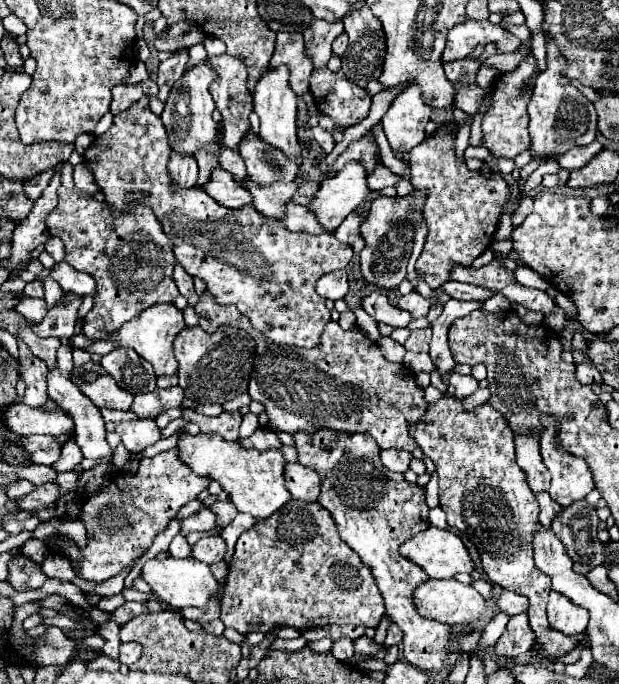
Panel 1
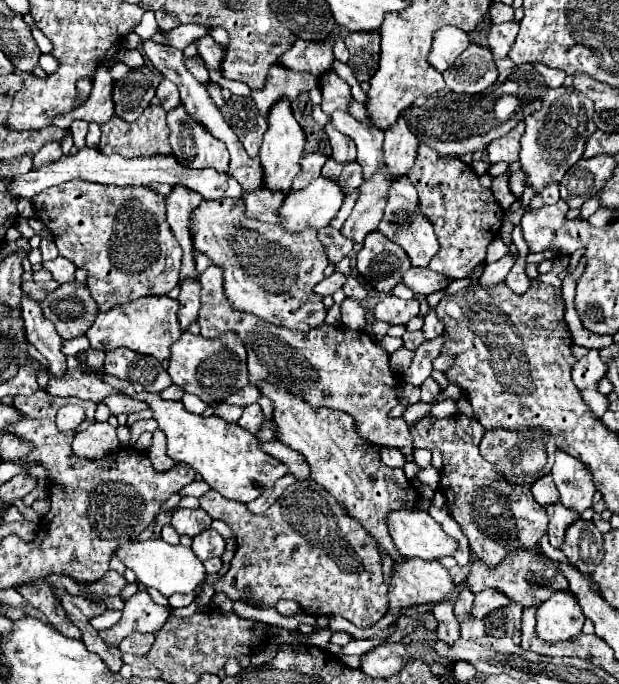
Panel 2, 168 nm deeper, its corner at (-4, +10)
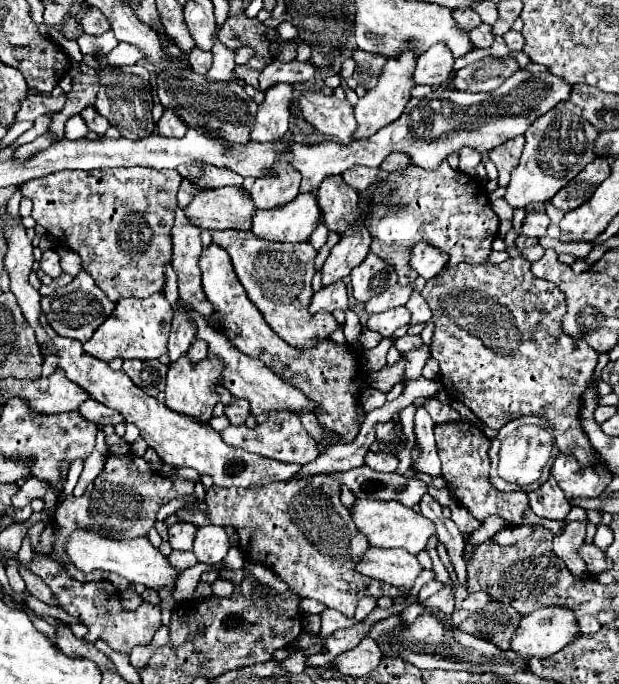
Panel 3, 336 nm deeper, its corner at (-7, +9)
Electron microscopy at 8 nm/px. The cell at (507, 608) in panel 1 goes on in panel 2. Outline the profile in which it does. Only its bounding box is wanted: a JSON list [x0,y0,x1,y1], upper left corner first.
[472,588,510,620]

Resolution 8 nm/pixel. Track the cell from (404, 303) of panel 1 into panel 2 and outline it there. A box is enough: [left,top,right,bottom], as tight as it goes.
[374,294,420,324]

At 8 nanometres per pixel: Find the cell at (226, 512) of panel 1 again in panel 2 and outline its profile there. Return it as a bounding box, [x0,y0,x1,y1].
[200,480,388,628]

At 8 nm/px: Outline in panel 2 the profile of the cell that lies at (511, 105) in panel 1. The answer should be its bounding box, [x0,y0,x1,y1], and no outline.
[488,120,524,164]

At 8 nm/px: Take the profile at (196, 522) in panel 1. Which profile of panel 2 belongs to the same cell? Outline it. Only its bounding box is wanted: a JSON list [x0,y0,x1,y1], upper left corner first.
[172,508,212,536]

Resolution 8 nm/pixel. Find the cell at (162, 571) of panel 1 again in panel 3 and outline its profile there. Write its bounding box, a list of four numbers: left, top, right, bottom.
[65,529,177,589]

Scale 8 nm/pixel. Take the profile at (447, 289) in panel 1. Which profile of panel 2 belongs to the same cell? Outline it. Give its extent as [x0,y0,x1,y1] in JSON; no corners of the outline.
[402,268,452,294]

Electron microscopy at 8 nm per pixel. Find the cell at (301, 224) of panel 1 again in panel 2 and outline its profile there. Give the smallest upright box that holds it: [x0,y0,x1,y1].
[242,188,286,224]

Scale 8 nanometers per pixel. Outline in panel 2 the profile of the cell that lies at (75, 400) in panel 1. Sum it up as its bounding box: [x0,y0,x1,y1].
[22,296,66,376]

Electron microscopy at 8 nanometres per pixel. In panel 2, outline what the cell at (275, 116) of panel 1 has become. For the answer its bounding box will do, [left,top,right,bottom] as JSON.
[260,100,304,190]

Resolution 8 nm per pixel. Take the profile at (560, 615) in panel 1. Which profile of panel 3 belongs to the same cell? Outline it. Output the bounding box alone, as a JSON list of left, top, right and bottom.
[511,607,577,661]

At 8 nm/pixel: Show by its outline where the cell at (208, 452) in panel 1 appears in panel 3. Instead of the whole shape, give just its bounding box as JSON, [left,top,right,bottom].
[39,313,301,487]

